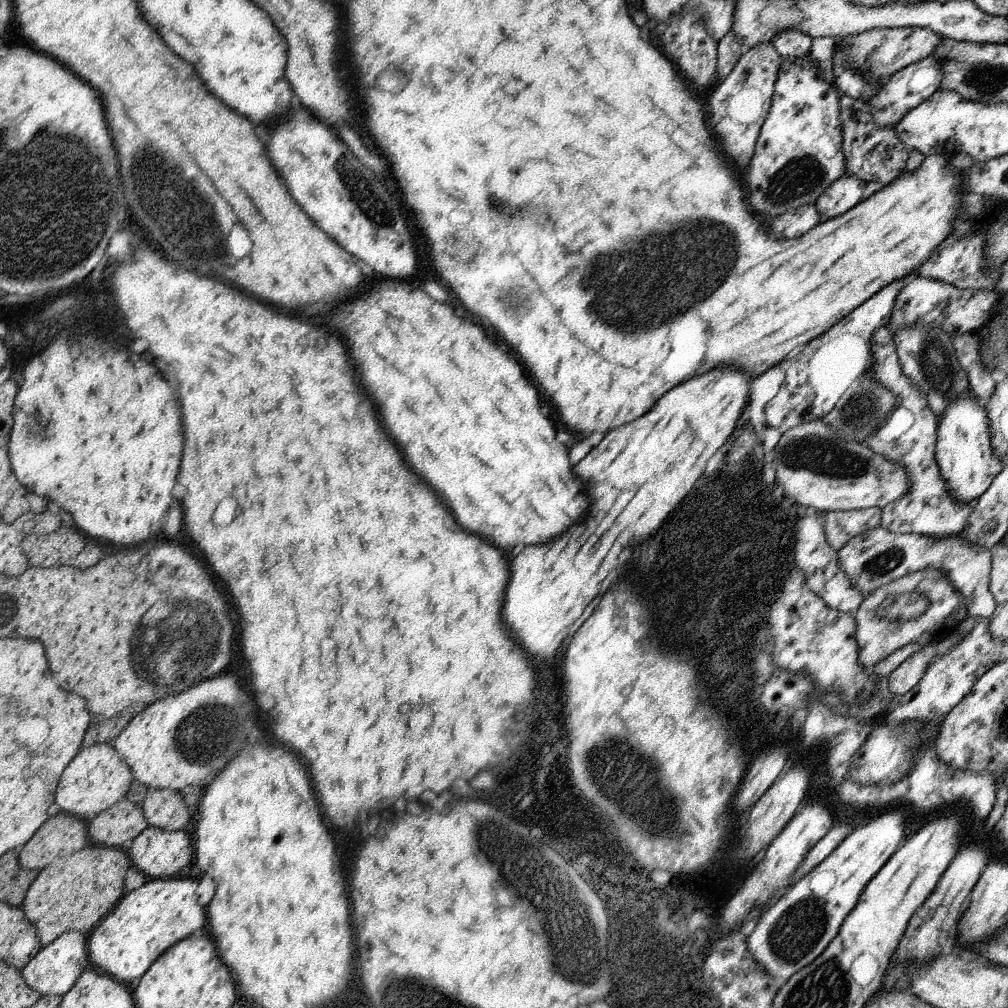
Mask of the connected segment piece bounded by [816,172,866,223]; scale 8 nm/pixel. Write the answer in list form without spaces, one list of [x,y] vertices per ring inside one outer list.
[[[844,174],[828,190],[824,191],[816,203],[821,222],[843,215],[855,207],[862,198],[866,183],[858,177]]]

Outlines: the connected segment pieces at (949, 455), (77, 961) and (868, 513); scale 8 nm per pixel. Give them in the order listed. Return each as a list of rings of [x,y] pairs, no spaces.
[[[974,396],[959,399],[948,405],[938,424],[935,457],[947,491],[958,503],[973,505],[1003,469],[1001,458],[991,447],[985,408],[976,402]]]
[[[66,931],[48,946],[41,947],[34,958],[29,960],[21,970],[22,976],[26,984],[32,990],[38,991],[41,996],[63,997],[82,976],[82,966],[88,964],[88,949],[86,948],[86,936],[82,936],[78,931]]]
[[[881,508],[854,509],[849,511],[827,511],[822,513],[827,543],[836,551],[855,536],[881,525]]]

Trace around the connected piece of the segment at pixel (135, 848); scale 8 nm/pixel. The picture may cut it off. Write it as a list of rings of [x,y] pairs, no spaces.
[[[148,826],[138,836],[131,848],[127,850],[132,864],[149,879],[169,879],[176,876],[182,868],[186,868],[192,860],[192,844],[190,836],[183,829],[167,831],[158,827]]]

